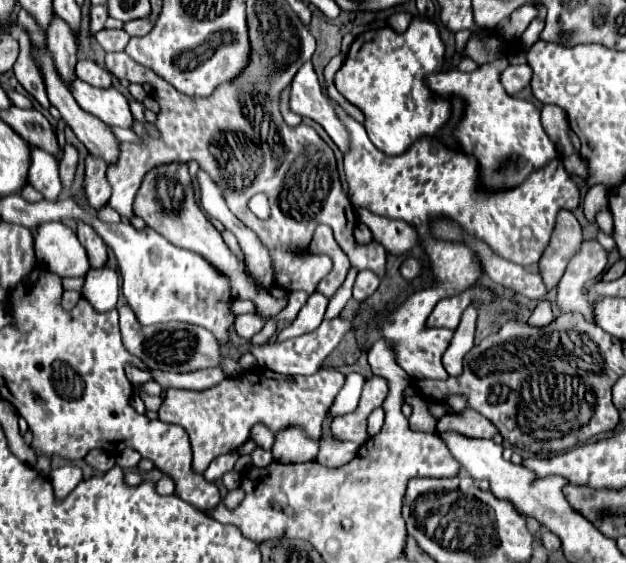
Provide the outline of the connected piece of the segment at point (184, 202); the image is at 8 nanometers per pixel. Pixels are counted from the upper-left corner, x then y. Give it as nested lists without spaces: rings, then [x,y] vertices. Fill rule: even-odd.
[[[178,163],[178,167],[176,165],[160,165],[160,167],[150,169],[144,175],[144,179],[142,179],[142,195],[134,197],[134,215],[142,217],[148,227],[158,231],[172,245],[188,249],[188,251],[198,253],[200,257],[204,257],[220,275],[230,279],[230,295],[232,295],[232,299],[248,299],[248,301],[252,301],[256,305],[256,313],[262,319],[270,319],[270,317],[278,315],[284,309],[284,301],[274,299],[266,289],[262,289],[258,283],[254,283],[246,275],[244,263],[228,249],[228,245],[224,243],[222,235],[206,219],[206,215],[202,213],[202,209],[198,207],[198,203],[194,199],[194,187],[192,187],[192,179],[188,175],[188,165],[186,163]],[[164,177],[166,177],[166,197],[156,193],[156,187],[164,181]]]

